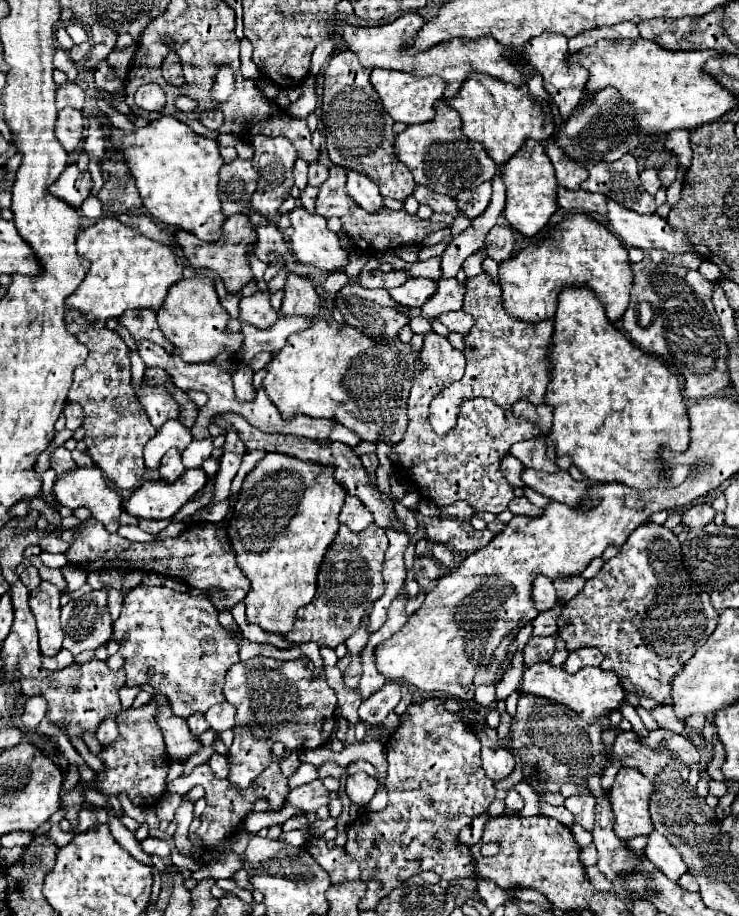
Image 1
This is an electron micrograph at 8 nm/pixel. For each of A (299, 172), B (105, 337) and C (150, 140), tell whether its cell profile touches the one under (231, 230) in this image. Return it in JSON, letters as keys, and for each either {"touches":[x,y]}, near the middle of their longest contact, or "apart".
{"A":"apart","B":"apart","C":{"touches":[201,238]}}

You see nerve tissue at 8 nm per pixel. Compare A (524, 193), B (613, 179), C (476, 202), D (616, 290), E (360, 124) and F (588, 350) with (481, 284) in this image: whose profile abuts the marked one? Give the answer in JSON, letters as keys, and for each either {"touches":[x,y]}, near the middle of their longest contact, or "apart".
{"A":"apart","B":"apart","C":"apart","D":{"touches":[515,316]},"E":"apart","F":{"touches":[548,361]}}

